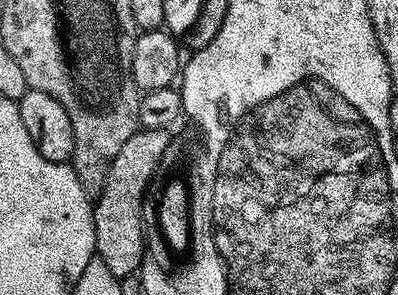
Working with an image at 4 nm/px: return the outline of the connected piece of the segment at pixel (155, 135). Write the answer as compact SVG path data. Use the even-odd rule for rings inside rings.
M143 128L121 146L117 158L109 166L109 174L105 178L105 186L93 204L93 252L101 262L109 268L111 274L118 278L125 278L140 271L144 267L143 261L143 199L147 196L147 187L155 176L155 171L163 164L163 155L171 144L170 131L164 129Z

